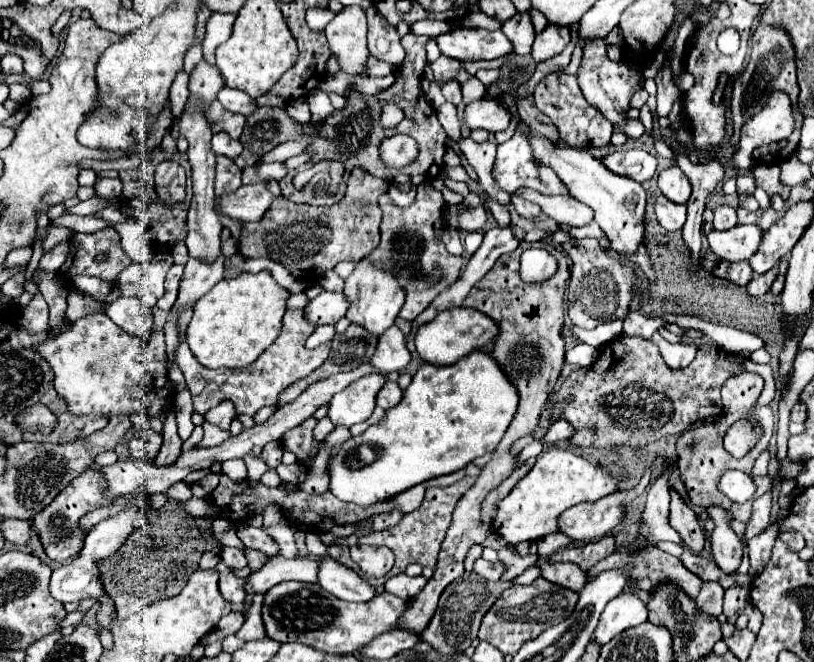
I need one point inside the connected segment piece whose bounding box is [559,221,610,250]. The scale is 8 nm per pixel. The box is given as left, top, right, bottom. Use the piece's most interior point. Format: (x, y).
(592, 230)

